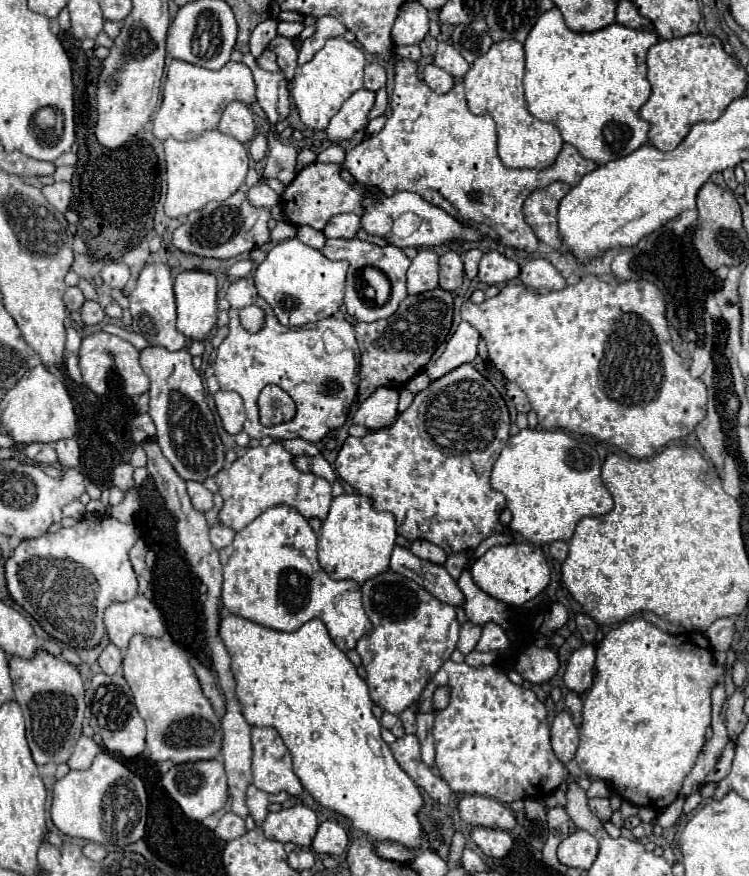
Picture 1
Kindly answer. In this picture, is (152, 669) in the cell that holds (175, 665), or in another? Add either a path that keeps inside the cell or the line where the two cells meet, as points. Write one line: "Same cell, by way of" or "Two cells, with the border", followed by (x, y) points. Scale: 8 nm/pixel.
Same cell, by way of (163, 662)

